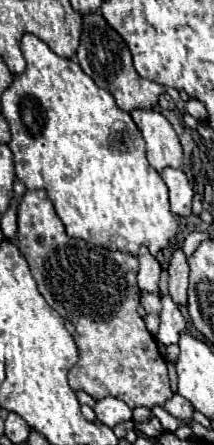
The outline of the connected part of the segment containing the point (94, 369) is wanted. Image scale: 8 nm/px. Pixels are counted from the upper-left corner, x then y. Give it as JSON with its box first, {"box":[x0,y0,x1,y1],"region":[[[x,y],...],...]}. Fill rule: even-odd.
{"box":[16,190,172,408],"region":[[[26,190],[18,204],[18,234],[16,234],[20,252],[24,254],[30,272],[38,284],[40,294],[46,302],[58,310],[68,322],[76,326],[74,342],[80,350],[78,362],[68,372],[68,382],[74,392],[84,390],[94,400],[102,400],[106,396],[114,396],[124,400],[130,408],[136,406],[164,406],[168,398],[172,398],[172,390],[168,384],[168,368],[166,360],[158,350],[154,336],[146,330],[144,320],[138,314],[140,304],[140,288],[136,284],[138,274],[138,258],[128,252],[112,252],[108,248],[90,244],[80,238],[70,238],[64,232],[64,224],[54,212],[52,200],[44,190]]]}

